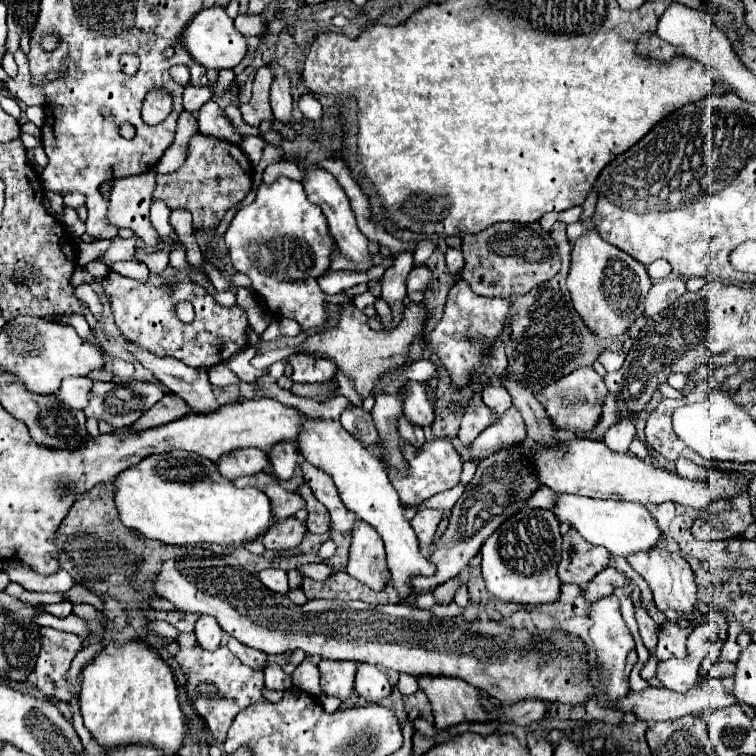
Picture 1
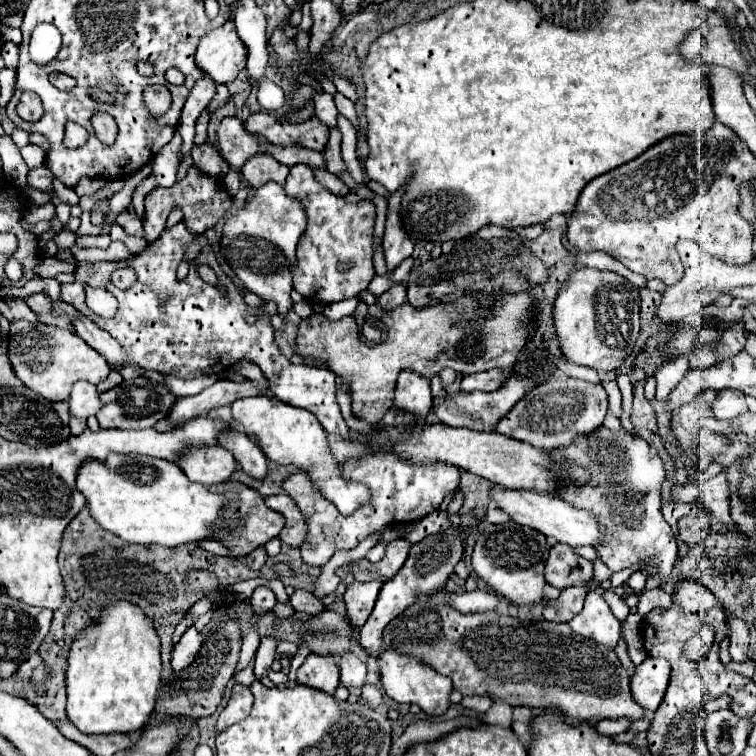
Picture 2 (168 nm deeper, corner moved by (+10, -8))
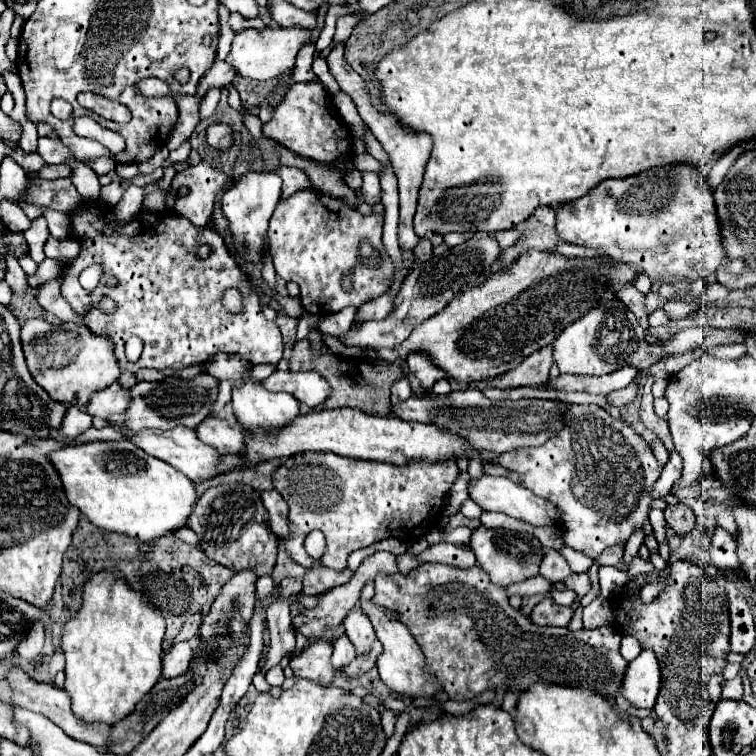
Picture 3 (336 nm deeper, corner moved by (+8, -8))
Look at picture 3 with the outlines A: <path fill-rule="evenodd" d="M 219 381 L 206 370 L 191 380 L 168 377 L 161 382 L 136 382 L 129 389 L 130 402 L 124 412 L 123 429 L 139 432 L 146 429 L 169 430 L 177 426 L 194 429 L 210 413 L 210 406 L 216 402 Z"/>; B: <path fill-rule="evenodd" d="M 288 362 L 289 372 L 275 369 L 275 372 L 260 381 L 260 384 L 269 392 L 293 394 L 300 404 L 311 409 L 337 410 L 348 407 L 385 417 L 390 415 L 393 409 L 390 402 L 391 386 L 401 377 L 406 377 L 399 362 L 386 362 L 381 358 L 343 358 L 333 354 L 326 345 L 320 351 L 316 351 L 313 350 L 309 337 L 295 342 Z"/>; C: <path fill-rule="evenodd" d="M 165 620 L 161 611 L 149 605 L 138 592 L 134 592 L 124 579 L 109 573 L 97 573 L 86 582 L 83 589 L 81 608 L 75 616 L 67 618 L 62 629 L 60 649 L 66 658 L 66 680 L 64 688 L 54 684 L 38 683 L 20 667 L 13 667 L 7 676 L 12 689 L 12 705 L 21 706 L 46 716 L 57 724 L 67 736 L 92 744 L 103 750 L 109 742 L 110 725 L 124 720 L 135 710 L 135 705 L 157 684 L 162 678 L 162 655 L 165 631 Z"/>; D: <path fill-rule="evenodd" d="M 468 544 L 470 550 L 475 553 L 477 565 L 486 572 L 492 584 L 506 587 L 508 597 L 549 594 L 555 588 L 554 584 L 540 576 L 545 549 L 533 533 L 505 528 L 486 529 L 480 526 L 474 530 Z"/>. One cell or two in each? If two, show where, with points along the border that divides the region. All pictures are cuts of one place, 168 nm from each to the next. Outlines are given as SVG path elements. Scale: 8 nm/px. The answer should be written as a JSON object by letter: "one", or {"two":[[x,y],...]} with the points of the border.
{"A":"one","B":{"two":[[290,371],[314,370],[328,384],[330,394],[322,402],[321,407]]},"C":{"two":[[64,688],[70,701],[70,708],[77,717],[87,723],[102,722],[109,725]]},"D":{"two":[[539,575],[537,574],[523,581],[512,583],[506,587]]}}

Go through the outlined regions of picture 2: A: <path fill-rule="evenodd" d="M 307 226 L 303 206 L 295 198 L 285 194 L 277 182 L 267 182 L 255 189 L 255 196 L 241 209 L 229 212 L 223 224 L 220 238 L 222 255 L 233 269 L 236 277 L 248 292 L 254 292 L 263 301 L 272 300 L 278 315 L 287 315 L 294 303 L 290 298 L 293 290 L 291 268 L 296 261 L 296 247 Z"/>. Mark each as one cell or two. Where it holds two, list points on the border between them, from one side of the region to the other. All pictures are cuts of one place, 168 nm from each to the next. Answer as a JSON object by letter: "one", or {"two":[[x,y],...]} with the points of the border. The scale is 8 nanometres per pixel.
{"A":"one"}

